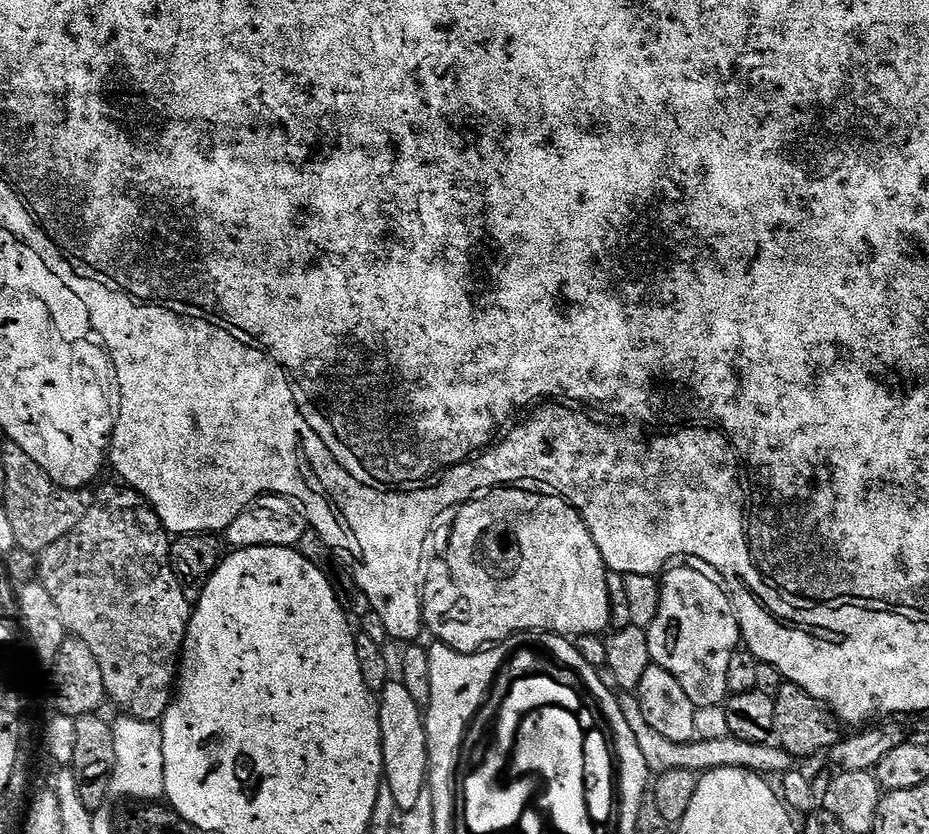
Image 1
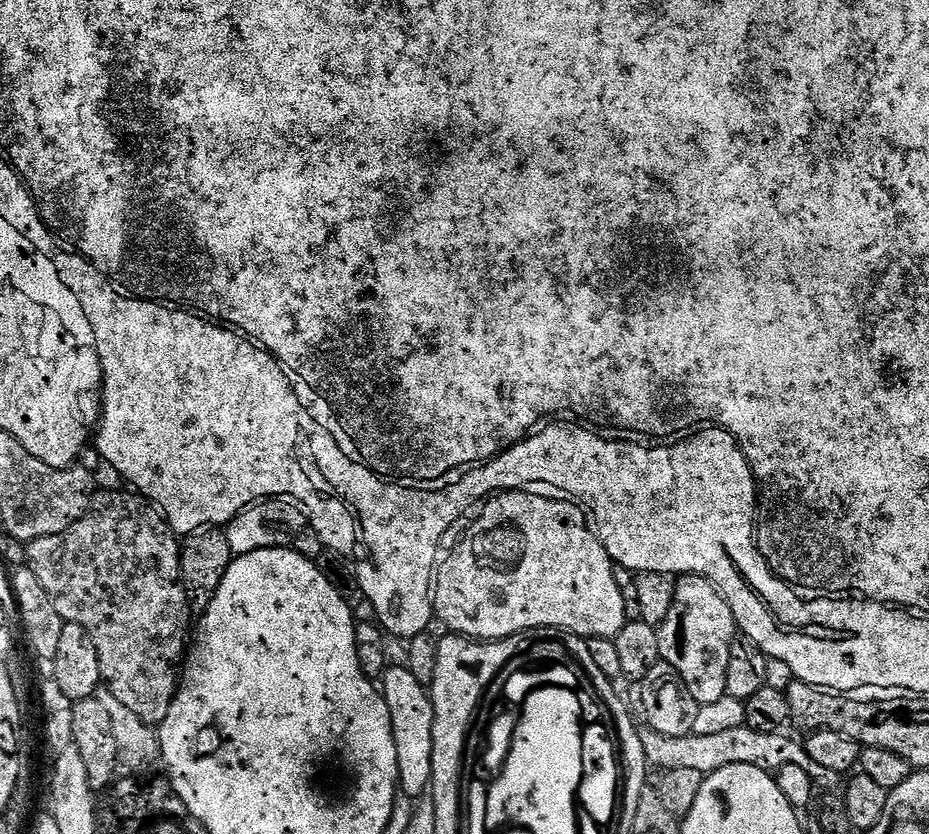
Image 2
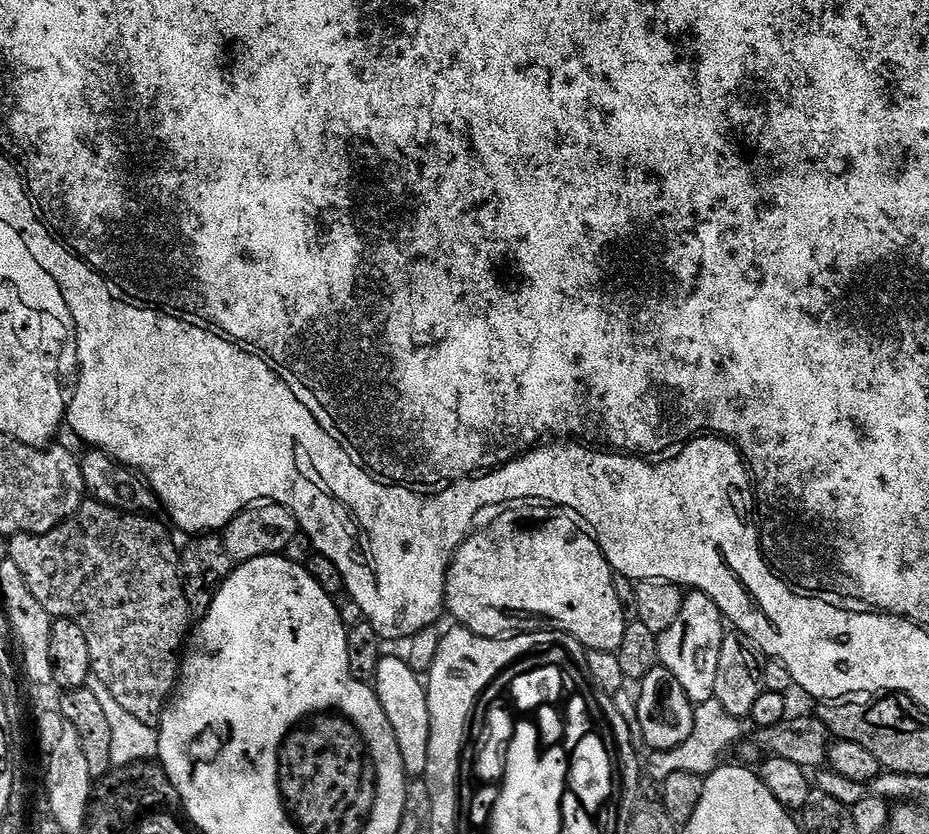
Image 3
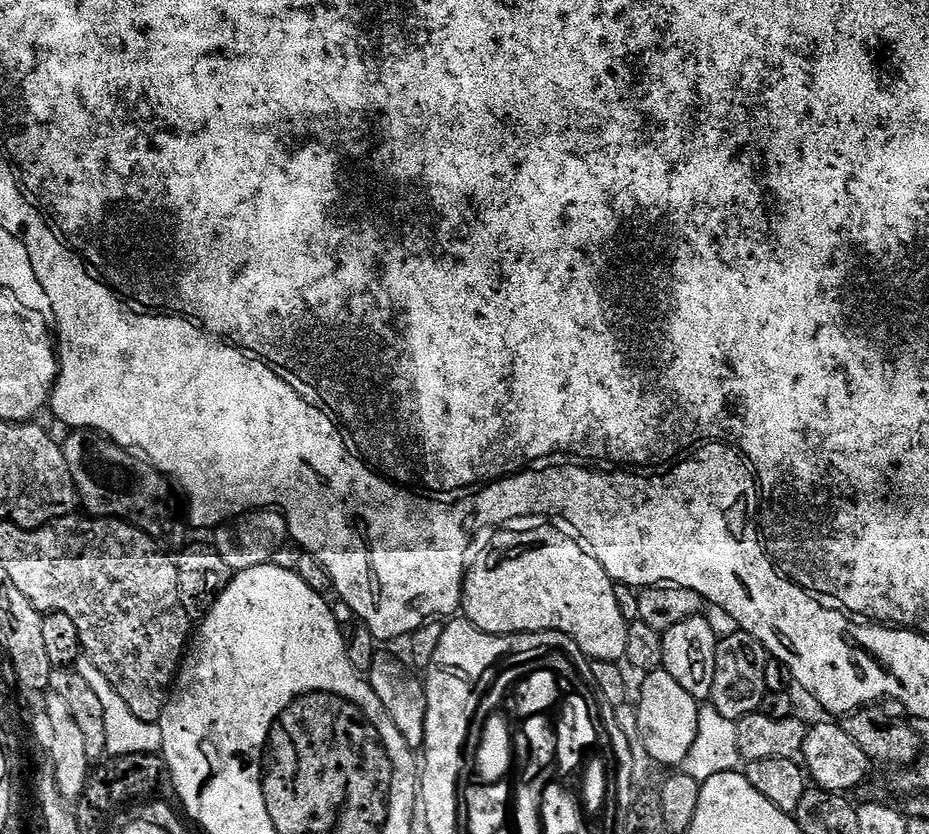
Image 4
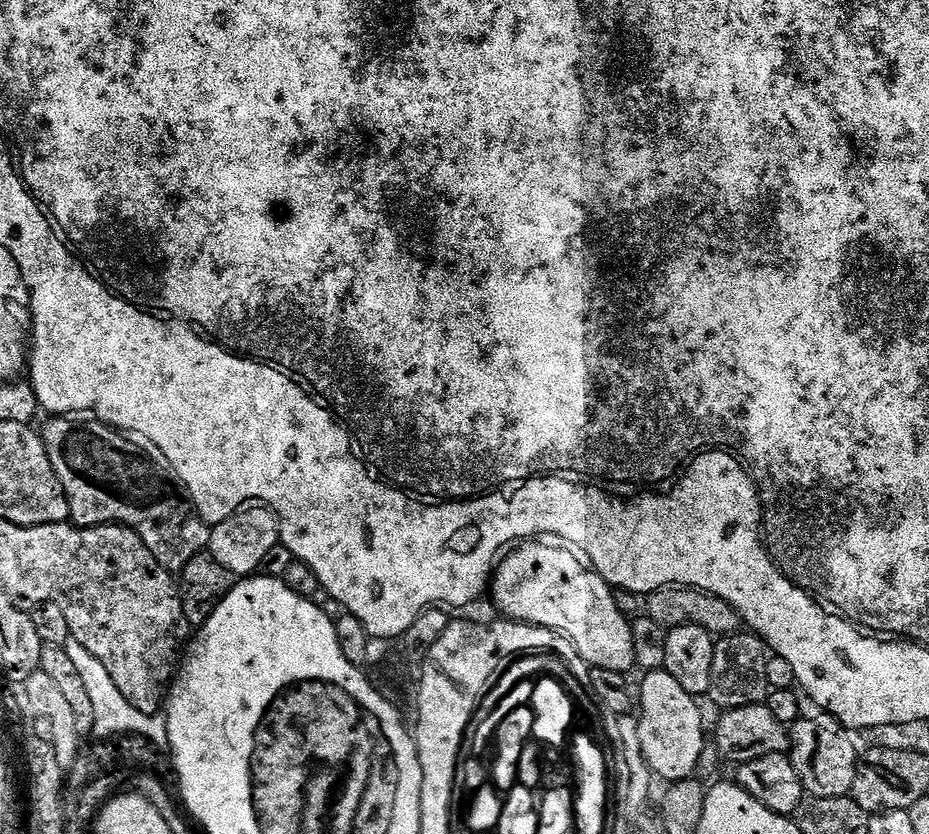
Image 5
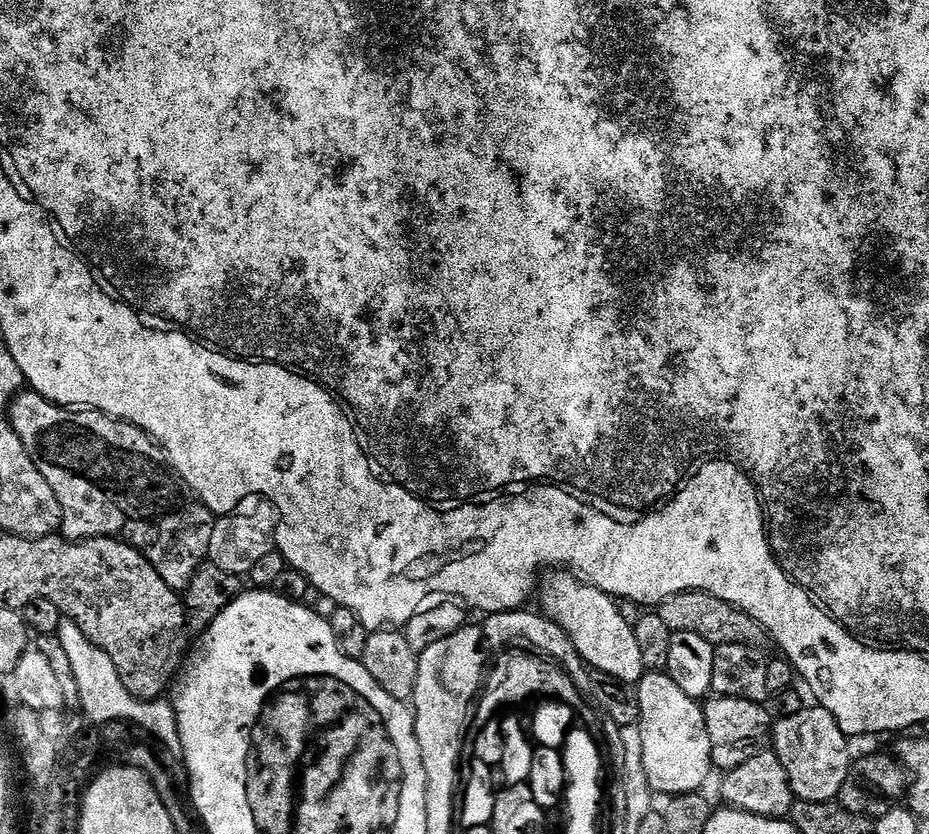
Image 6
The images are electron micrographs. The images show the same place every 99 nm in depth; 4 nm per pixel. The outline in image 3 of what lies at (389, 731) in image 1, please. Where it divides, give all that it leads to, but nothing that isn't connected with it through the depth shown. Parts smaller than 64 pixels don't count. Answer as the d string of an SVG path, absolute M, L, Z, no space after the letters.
M381 655L374 677L374 691L380 708L386 710L390 730L394 730L396 755L402 758L402 766L409 777L423 777L428 771L430 758L430 706L428 689L421 673L410 670L403 655Z

